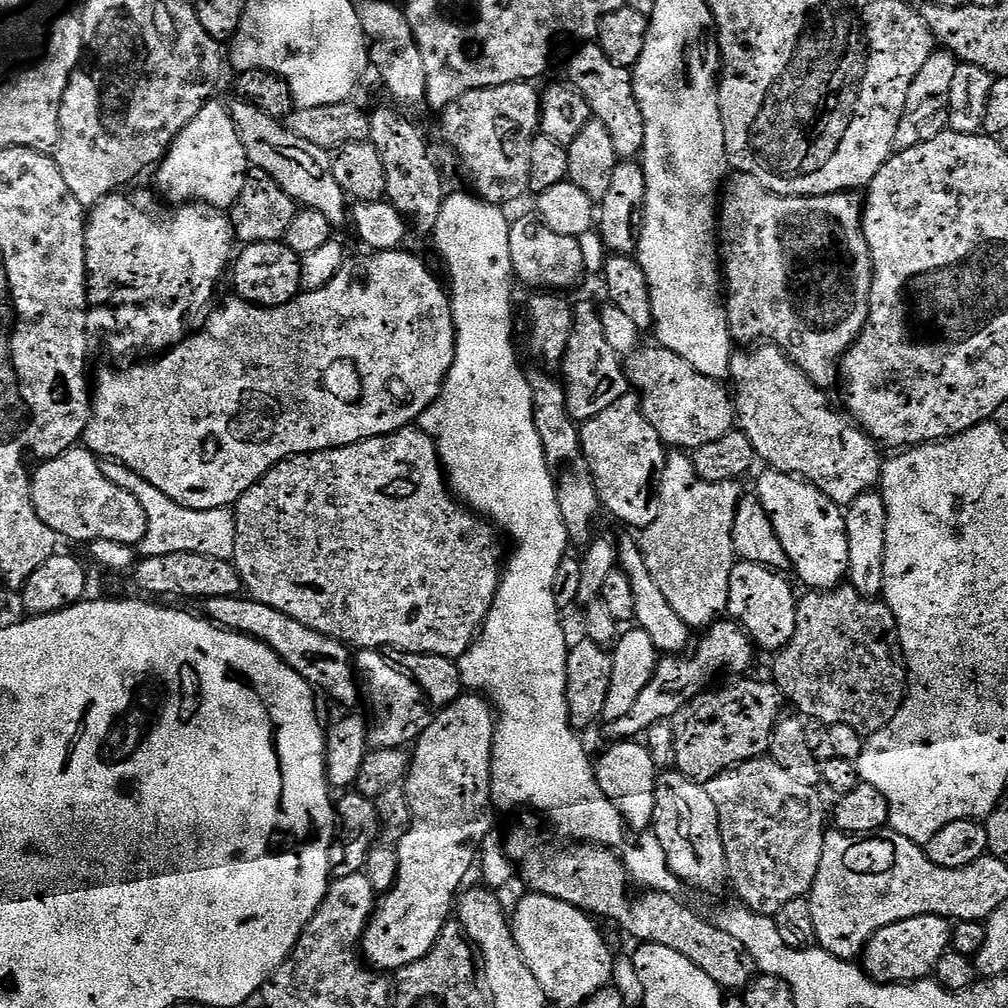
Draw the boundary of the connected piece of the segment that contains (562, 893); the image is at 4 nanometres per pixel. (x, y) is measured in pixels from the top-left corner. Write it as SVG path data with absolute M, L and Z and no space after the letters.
M526 833L513 834L510 856L518 864L520 860L518 876L524 879L524 888L529 893L569 903L592 918L601 916L604 920L613 920L616 923L613 925L620 932L632 935L640 944L670 947L675 953L694 962L717 986L729 993L739 993L756 980L758 969L754 958L750 958L750 950L746 950L738 938L726 934L726 930L719 928L711 919L703 920L687 908L677 895L644 890L639 893L640 900L632 900L628 893L628 869L624 867L623 859L612 853L615 851L611 847L591 842L568 847L572 848L532 848L532 840Z

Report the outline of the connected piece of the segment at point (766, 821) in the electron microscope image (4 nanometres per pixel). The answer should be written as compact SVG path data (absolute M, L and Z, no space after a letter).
M763 756L728 768L705 785L719 816L719 833L726 852L729 885L733 887L743 907L760 916L775 917L794 899L807 897L812 891L818 864L822 856L822 842L826 831L826 808L817 787L803 785L778 766L771 757Z

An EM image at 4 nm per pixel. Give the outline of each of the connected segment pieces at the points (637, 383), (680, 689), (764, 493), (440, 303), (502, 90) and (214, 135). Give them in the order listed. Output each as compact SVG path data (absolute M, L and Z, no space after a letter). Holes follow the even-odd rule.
M640 346L626 356L623 365L631 391L640 398L640 405L646 414L646 422L650 422L654 430L658 430L661 440L669 449L695 450L698 446L706 446L706 442L718 442L718 438L733 431L734 400L729 389L719 380L706 378L706 374L698 374L698 370L694 370L694 366L686 362L686 358L678 358L674 350L666 350L659 346L653 348Z
M721 618L703 629L700 641L695 641L689 654L661 655L654 666L654 674L650 674L650 682L638 694L638 702L626 714L626 718L618 718L607 725L609 741L631 741L643 737L658 723L670 722L687 706L693 698L709 687L708 684L724 667L732 672L744 672L758 655L747 632L731 618ZM696 646L696 649L694 649Z
M764 470L754 492L760 497L760 507L771 516L774 530L797 569L806 567L808 559L815 552L823 550L823 540L832 543L833 554L840 557L829 562L828 569L820 576L819 587L824 590L837 587L845 579L845 569L848 567L848 543L844 537L844 512L841 505L826 498L826 494L819 492L814 485L803 478L797 478L791 472Z
M372 250L364 254L368 256L345 259L340 273L326 282L326 286L313 292L301 291L300 295L277 308L260 308L239 298L231 298L225 304L217 303L209 311L202 327L167 349L161 360L136 364L121 372L108 368L98 373L94 376L94 391L90 396L92 416L83 434L83 443L97 457L122 462L134 470L134 474L150 482L150 486L158 486L158 490L162 490L166 498L178 502L178 506L186 506L190 510L214 510L235 505L240 495L257 484L275 464L291 456L350 446L366 438L378 438L397 432L399 428L415 425L422 413L438 398L446 382L446 374L454 362L456 331L452 321L452 301L441 277L439 280L414 253L404 251Z
M527 83L507 84L493 88L479 88L473 92L462 94L451 101L443 109L444 117L440 120L440 132L444 140L460 155L460 164L468 171L472 179L471 191L479 199L487 200L489 204L508 206L511 200L516 200L528 189L528 165L523 159L512 160L512 135L515 132L535 133L540 127L540 98L541 93L535 92L535 87Z
M216 103L204 104L202 110L194 114L192 121L176 135L155 169L156 188L169 200L169 205L195 202L228 210L244 192L244 175L250 172L248 155L240 141L231 111Z

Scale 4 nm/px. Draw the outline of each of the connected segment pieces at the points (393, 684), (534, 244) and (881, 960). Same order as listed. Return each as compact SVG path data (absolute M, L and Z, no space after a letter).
M360 650L354 656L359 679L366 685L366 704L368 700L372 707L373 720L370 720L368 729L368 747L407 749L415 745L417 738L424 733L424 728L430 726L434 709L424 697L418 682L384 656L387 655L380 650Z
M512 224L510 230L510 262L515 279L520 280L528 290L564 290L560 288L572 288L579 282L580 276L585 275L584 263L582 262L582 250L579 239L563 237L562 234L554 233L552 229L535 224Z
M915 916L894 922L869 938L862 953L865 974L878 984L915 984L933 975L939 959L950 950L952 924L943 916Z

